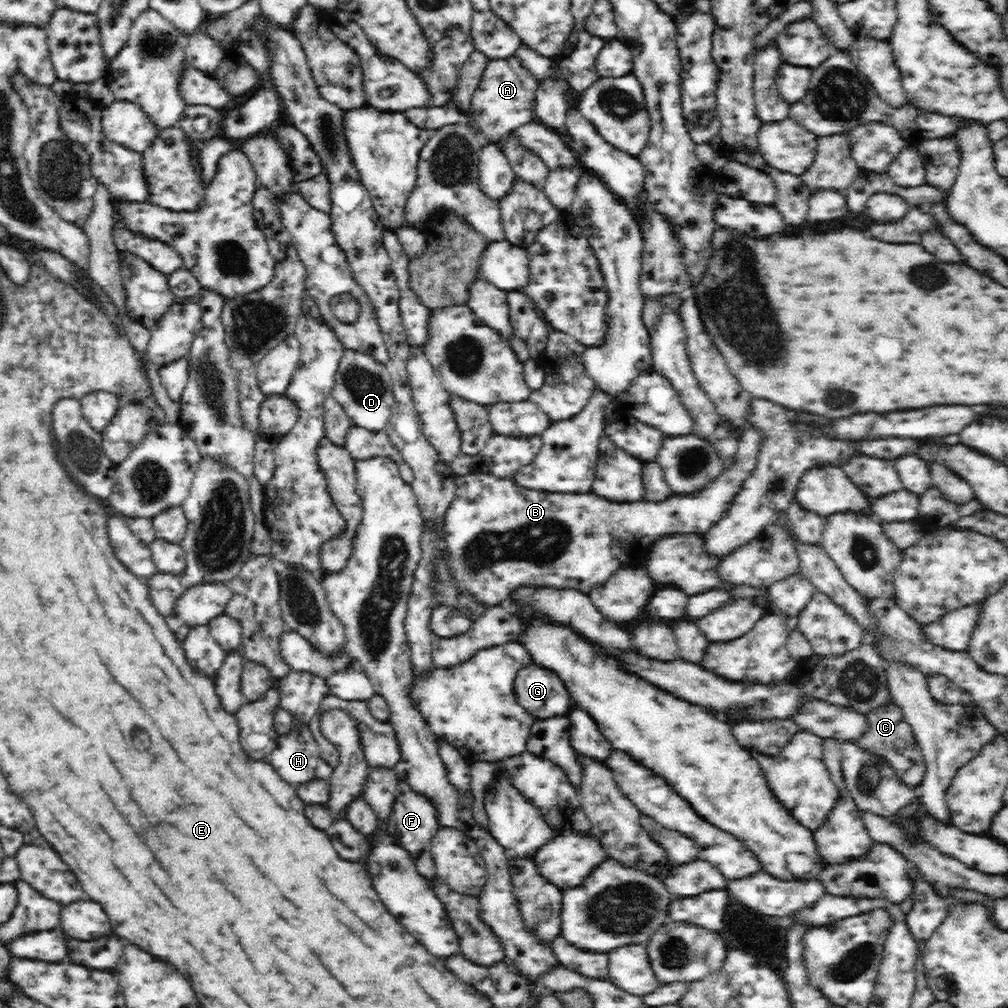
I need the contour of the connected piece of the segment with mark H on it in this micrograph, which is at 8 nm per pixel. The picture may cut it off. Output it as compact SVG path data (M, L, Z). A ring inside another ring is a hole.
M306 725L278 737L277 742L278 748L270 752L270 762L286 782L304 784L330 778L333 765L322 758L314 735Z

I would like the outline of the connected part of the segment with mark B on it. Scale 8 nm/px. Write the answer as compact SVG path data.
M751 426L749 430L740 434L733 458L730 459L730 462L727 462L725 468L720 473L716 474L716 476L708 482L708 485L690 493L675 493L671 498L665 499L663 502L642 500L642 502L624 502L620 504L620 502L610 502L610 500L606 500L604 496L596 496L592 491L584 493L556 493L522 488L522 486L516 486L516 484L512 482L512 478L498 478L496 475L490 473L472 471L467 475L457 475L455 478L458 484L456 497L445 518L445 542L447 542L447 547L451 551L452 563L456 566L455 574L458 574L459 586L471 590L476 595L476 598L479 598L480 602L494 606L498 605L502 599L507 597L512 590L521 587L556 588L556 590L564 590L564 588L574 588L574 590L576 590L576 588L578 588L578 591L589 595L595 592L596 589L599 589L599 586L602 586L610 577L618 572L618 570L614 570L614 558L620 560L620 554L618 554L618 552L624 552L624 550L622 550L624 546L620 546L620 544L636 544L636 542L638 542L636 538L642 538L642 536L646 536L646 544L675 534L704 536L716 522L724 516L724 513L726 513L728 508L732 505L738 492L742 490L744 481L755 472L756 466L758 466L760 452L762 452L764 444L767 444L768 438L770 437L768 431L764 431L763 427Z

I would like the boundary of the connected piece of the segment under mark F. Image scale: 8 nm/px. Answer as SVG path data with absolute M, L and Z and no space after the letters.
M400 780L394 802L386 819L382 820L382 828L396 846L404 849L413 859L416 859L424 851L429 851L434 835L441 828L436 822L436 809L432 808L426 797L414 792L408 783Z

